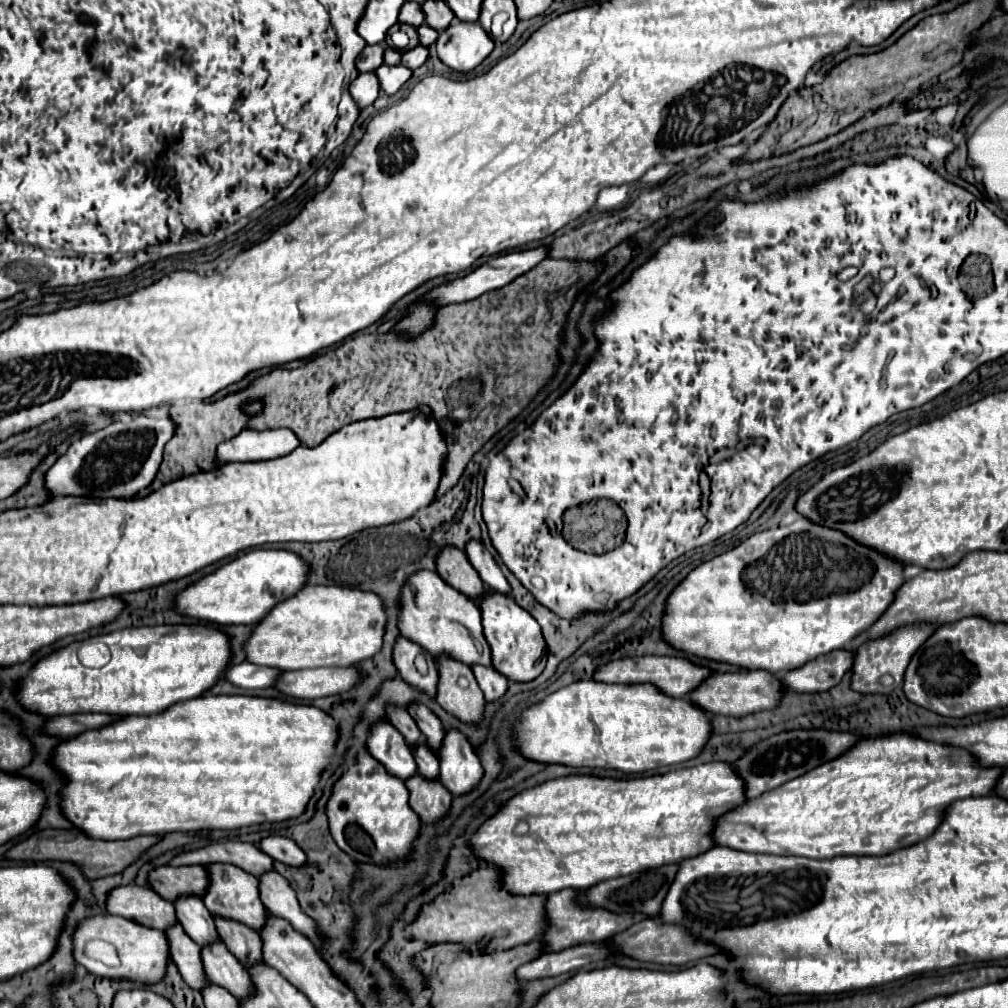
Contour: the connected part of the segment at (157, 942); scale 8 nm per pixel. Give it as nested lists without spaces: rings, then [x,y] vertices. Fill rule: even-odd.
[[[93,916],[79,924],[75,936],[75,960],[87,968],[87,972],[105,976],[105,978],[117,978],[117,980],[131,980],[141,984],[157,984],[167,976],[167,964],[169,964],[169,940],[163,930],[145,928],[133,920],[125,920],[119,916]],[[91,940],[105,940],[117,948],[117,954],[121,958],[121,966],[111,968],[105,964],[99,964],[85,956],[85,944]]]

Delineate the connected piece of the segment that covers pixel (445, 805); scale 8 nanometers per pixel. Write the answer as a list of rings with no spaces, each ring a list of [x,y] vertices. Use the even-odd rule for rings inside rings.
[[[415,774],[405,784],[411,792],[409,804],[419,814],[421,822],[437,824],[449,816],[453,796],[445,790],[445,786],[439,784],[439,780],[437,780],[437,784],[425,784],[425,780],[421,780]],[[427,818],[431,818],[431,820],[427,820]]]

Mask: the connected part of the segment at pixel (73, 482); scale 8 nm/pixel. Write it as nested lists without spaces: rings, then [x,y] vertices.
[[[139,414],[133,422],[113,422],[111,426],[87,434],[73,442],[65,454],[49,468],[45,484],[53,496],[91,496],[91,498],[121,498],[135,496],[147,488],[161,464],[163,446],[173,438],[177,424],[171,418],[151,418]]]

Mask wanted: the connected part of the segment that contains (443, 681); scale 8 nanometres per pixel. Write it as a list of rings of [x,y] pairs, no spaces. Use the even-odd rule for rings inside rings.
[[[441,660],[439,666],[439,688],[437,688],[437,702],[443,706],[445,712],[453,714],[457,720],[465,724],[477,724],[483,720],[485,698],[477,680],[461,662],[455,660]],[[459,678],[467,678],[467,686],[459,686]]]

